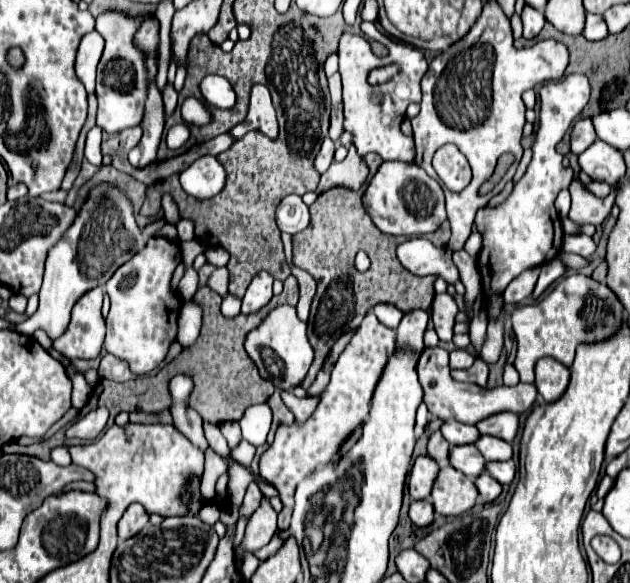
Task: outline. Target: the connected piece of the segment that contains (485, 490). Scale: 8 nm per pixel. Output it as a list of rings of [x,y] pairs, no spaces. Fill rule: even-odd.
[[[483,473],[481,477],[477,477],[475,485],[479,489],[479,501],[481,503],[493,503],[503,491],[501,483],[497,483],[497,479],[493,479],[489,473]]]

